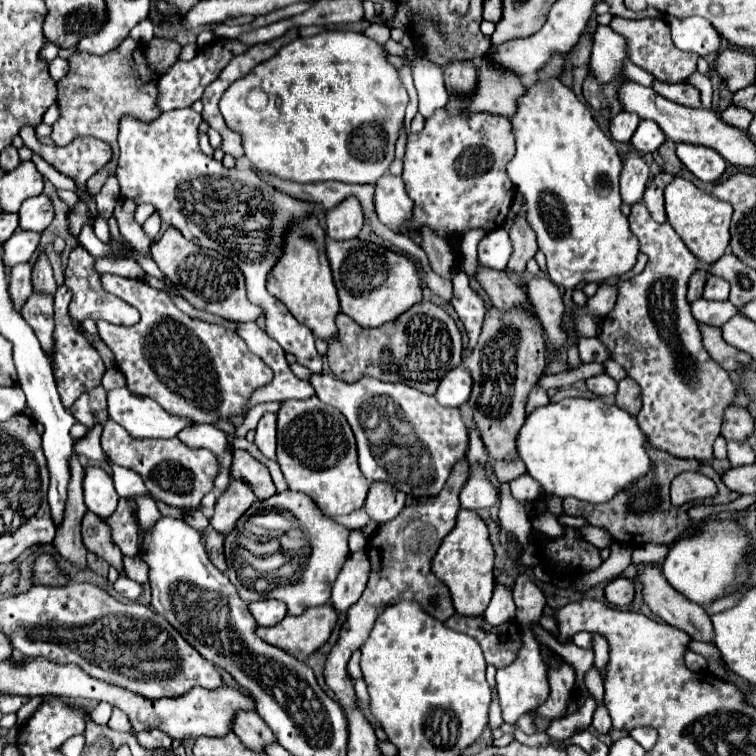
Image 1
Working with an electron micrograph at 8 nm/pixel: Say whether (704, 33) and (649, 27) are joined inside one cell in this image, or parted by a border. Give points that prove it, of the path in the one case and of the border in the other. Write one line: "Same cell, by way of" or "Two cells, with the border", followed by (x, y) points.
Two cells, with the border (666, 17), (669, 27), (671, 28), (671, 37), (673, 43), (676, 45), (676, 48), (679, 48), (680, 50), (686, 52), (696, 53), (699, 57)

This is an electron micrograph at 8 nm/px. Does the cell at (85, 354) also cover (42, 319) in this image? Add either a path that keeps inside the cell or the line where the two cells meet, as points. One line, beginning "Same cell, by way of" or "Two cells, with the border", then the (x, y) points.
Two cells, with the border (48, 354), (51, 353), (53, 348), (53, 333), (55, 328), (55, 322), (53, 317), (53, 295)

